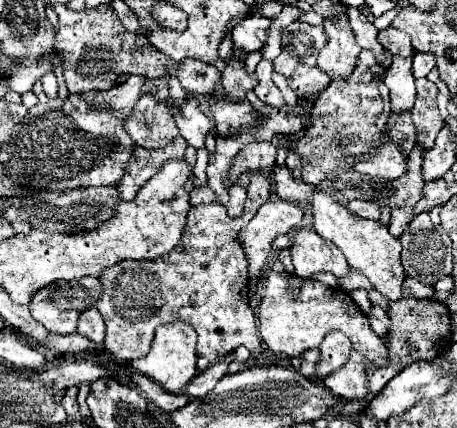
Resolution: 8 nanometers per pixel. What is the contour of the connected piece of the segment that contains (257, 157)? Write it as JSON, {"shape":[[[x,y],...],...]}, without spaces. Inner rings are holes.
{"shape":[[[254,141],[250,145],[246,145],[244,149],[238,151],[238,155],[234,157],[234,165],[230,169],[230,183],[232,185],[240,173],[244,171],[264,171],[268,169],[268,165],[274,165],[274,145],[272,143],[264,143],[264,141]]]}

